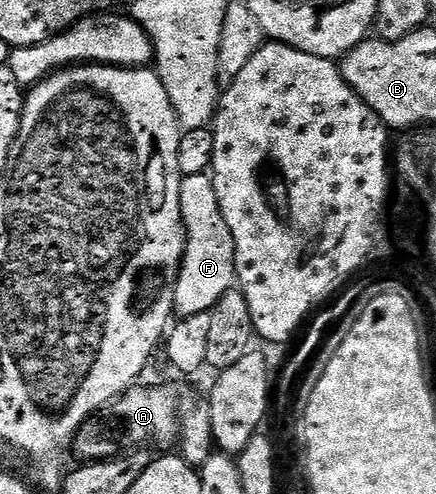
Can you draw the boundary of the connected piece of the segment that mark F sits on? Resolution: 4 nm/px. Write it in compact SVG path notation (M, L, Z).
M201 173L183 177L180 187L182 222L186 228L186 250L178 272L174 311L179 318L209 313L210 308L235 284L234 240L224 223L220 203L216 199L213 176Z

